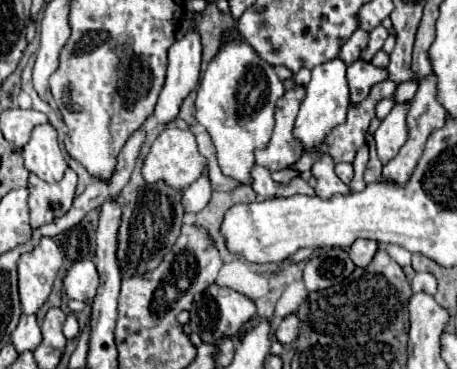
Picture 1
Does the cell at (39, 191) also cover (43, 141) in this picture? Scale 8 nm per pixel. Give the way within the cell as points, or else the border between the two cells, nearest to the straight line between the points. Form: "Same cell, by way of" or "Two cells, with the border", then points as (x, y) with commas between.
Two cells, with the border (29, 173), (36, 174), (38, 178), (41, 178), (46, 182), (56, 183), (64, 177), (64, 174), (66, 173), (66, 170), (69, 167)

